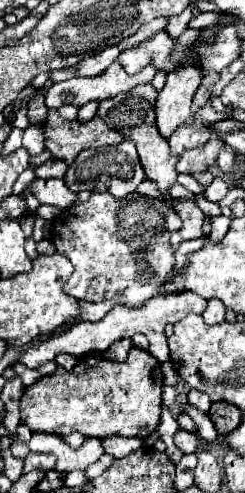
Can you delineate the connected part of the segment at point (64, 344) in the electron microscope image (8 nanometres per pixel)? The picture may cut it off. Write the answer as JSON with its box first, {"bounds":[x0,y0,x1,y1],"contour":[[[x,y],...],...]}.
{"bounds":[16,292,206,368],"contour":[[[182,292],[182,294],[156,294],[154,298],[148,298],[148,302],[144,302],[142,306],[122,306],[116,304],[100,322],[78,322],[74,326],[70,326],[66,332],[30,346],[22,356],[16,358],[16,362],[24,364],[26,368],[38,368],[50,360],[54,360],[58,354],[66,352],[72,356],[82,356],[88,350],[98,350],[104,352],[108,350],[108,346],[120,338],[130,338],[134,334],[144,334],[150,342],[150,352],[154,352],[158,362],[166,362],[168,360],[168,344],[166,344],[166,336],[164,336],[164,326],[166,324],[174,324],[182,318],[186,318],[188,314],[202,314],[206,310],[206,298],[200,298],[194,292]]]}

